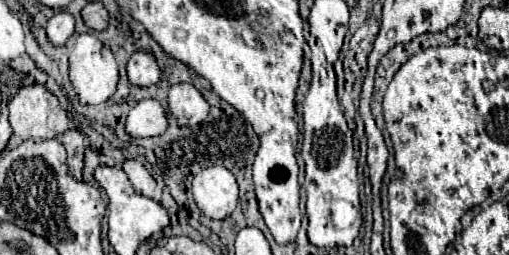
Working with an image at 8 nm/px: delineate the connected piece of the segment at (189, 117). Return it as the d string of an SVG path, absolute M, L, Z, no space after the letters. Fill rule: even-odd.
M179 83L169 89L167 105L171 115L177 119L179 127L193 127L205 121L209 113L209 105L199 95L199 91L191 83Z

